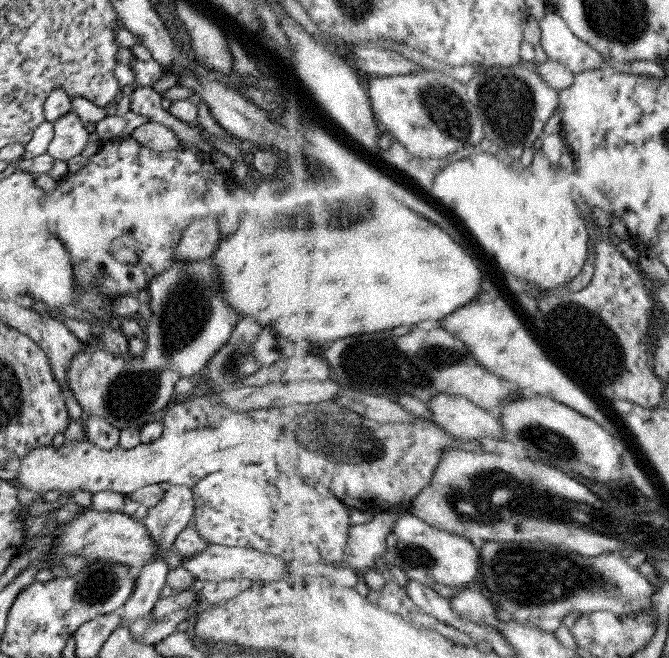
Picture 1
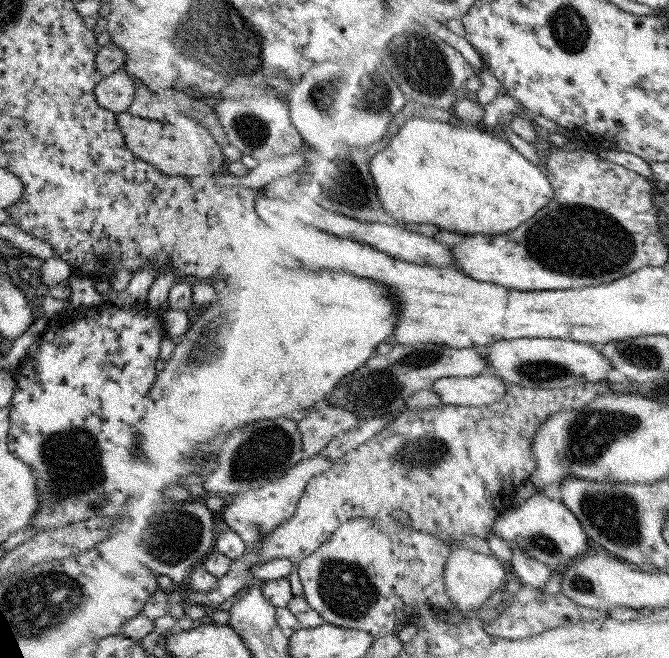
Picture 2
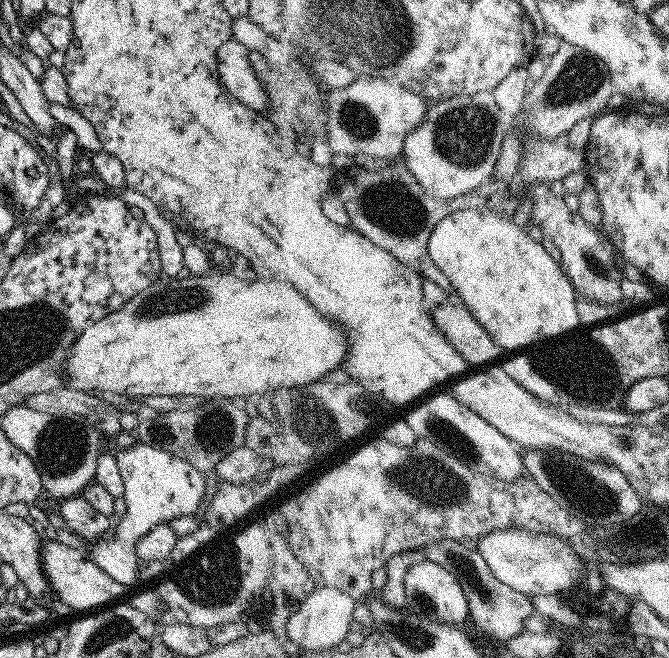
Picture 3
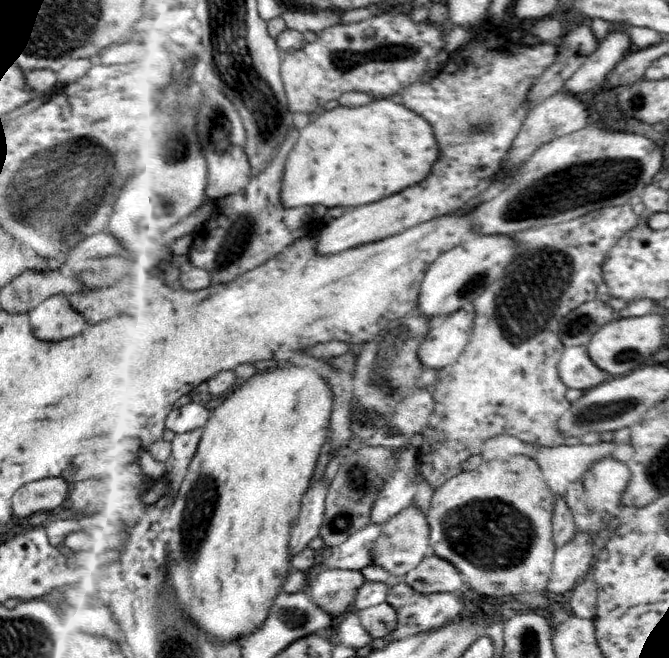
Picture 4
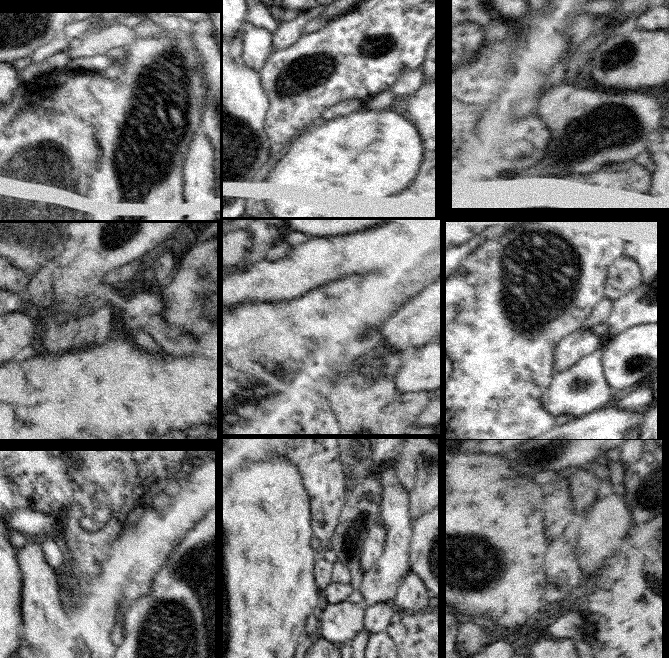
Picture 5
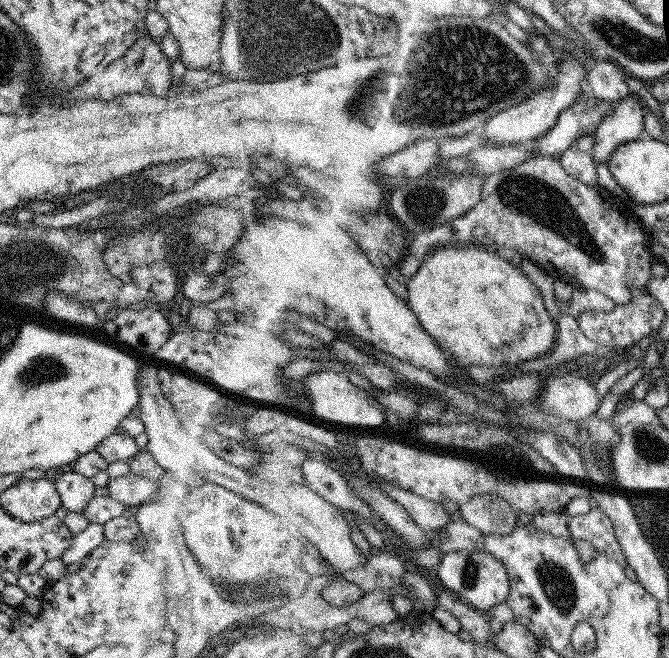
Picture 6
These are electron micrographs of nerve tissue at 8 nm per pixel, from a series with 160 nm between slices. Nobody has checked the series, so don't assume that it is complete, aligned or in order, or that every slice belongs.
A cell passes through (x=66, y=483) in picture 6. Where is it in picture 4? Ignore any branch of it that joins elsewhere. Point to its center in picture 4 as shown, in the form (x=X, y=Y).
(x=334, y=590)

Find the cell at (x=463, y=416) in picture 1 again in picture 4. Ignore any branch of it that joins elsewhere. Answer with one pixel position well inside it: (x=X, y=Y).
(x=441, y=344)

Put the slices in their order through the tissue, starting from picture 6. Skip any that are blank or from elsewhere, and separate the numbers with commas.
6, 5, 4, 3, 2, 1

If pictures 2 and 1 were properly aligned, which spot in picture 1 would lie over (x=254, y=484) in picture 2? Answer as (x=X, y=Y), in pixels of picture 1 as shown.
(x=197, y=389)

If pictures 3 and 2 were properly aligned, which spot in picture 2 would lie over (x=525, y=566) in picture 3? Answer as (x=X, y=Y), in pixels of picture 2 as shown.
(x=615, y=458)

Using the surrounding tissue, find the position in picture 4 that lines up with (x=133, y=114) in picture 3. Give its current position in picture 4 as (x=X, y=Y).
(x=42, y=432)

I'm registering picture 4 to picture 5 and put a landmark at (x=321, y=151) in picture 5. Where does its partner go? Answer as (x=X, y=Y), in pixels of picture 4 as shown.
(x=346, y=146)

